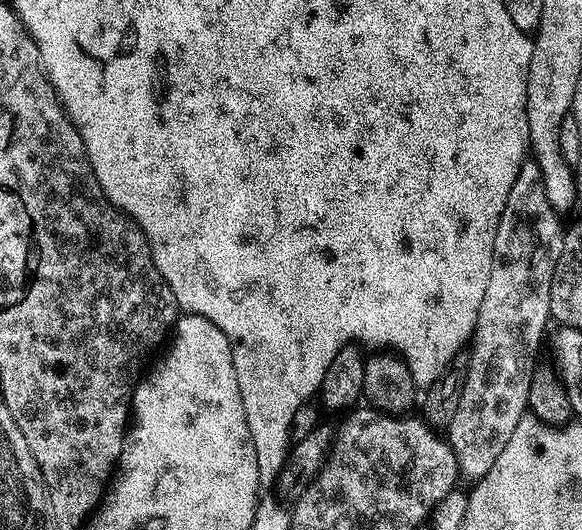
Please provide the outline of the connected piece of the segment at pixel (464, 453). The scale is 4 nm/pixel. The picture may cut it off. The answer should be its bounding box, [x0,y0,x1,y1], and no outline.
[446,158,564,481]

